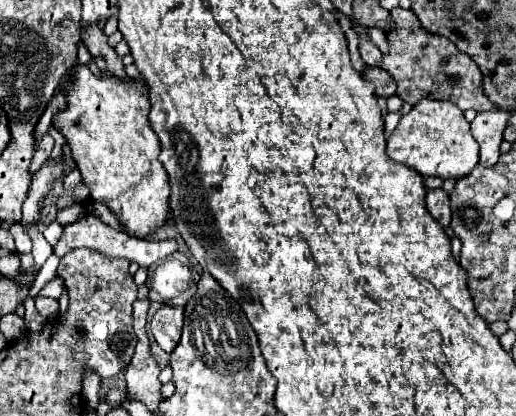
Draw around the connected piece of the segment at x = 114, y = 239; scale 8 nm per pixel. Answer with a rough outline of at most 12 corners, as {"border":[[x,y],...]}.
{"border":[[89,214],[65,226],[55,254],[99,250],[139,266],[177,252],[175,240],[137,240]]}

